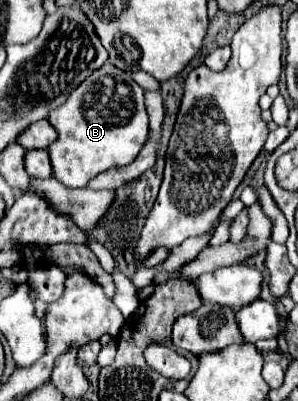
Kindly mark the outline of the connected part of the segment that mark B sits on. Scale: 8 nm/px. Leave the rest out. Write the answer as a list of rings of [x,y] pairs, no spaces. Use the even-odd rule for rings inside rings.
[[[110,62],[92,72],[66,104],[50,112],[48,120],[58,132],[58,140],[48,148],[54,178],[68,188],[84,188],[100,172],[130,164],[144,148],[148,134],[144,90],[132,80],[130,72],[118,70]]]

